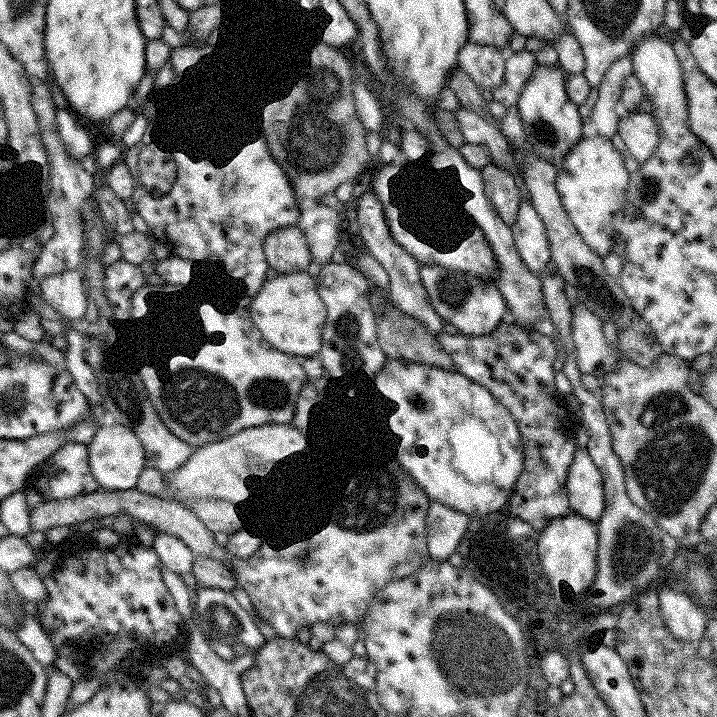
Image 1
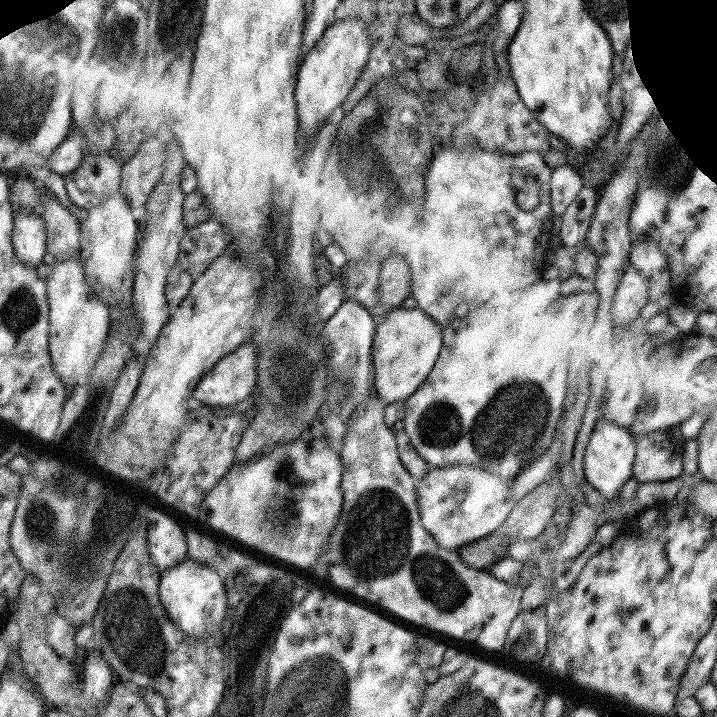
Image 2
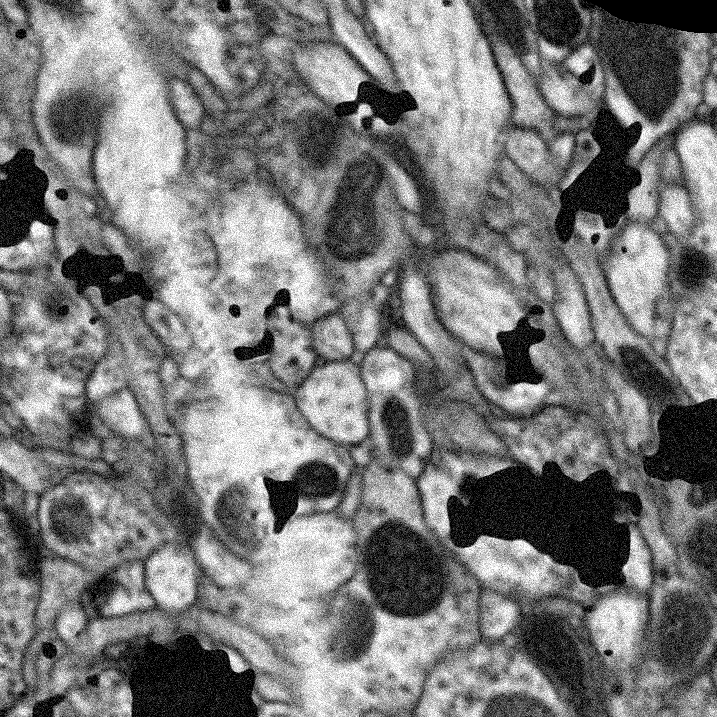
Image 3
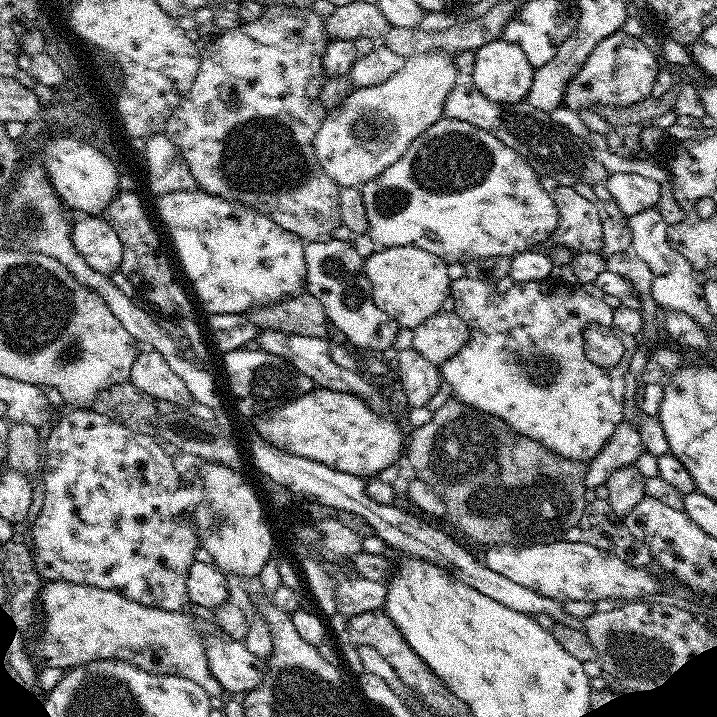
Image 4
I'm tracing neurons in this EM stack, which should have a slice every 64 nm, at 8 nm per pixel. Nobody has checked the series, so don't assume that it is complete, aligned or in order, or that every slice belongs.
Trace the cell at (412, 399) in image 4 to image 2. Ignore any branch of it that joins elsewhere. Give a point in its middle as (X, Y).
(364, 279)

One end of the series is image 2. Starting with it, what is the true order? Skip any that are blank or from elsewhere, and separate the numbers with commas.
2, 3, 1, 4

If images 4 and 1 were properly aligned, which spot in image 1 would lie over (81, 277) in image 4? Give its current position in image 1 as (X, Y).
(616, 473)

